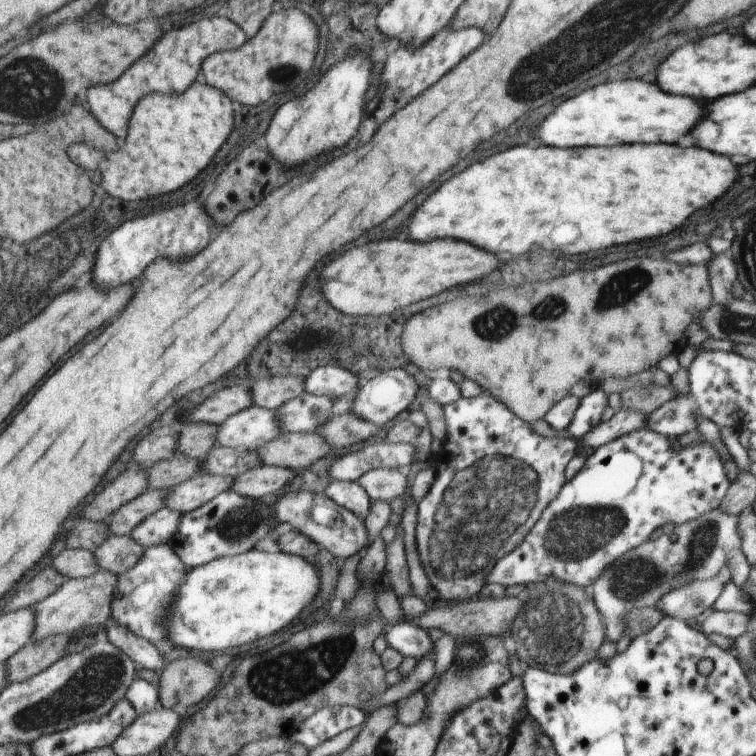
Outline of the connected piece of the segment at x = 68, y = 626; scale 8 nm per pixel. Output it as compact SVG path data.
M106 570L97 571L92 577L67 579L54 594L32 604L34 610L34 632L32 642L58 636L71 635L86 627L99 627L111 618L111 602L114 600L115 587L119 578Z

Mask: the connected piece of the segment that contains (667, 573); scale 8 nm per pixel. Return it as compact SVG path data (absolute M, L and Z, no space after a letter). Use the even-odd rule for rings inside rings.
M719 509L704 512L694 520L678 524L674 534L644 540L640 546L614 560L592 584L594 603L605 620L607 640L615 642L625 634L626 616L633 608L655 606L670 590L694 580L713 578L725 570L728 559L742 548L742 538L738 532L742 513L732 516Z

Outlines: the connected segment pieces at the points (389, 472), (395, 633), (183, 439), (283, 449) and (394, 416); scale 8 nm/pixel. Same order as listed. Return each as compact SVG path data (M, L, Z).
M374 469L357 481L372 501L384 501L389 505L394 499L402 499L409 488L406 471L402 469Z
M402 622L393 626L385 624L382 628L382 634L390 647L401 652L404 657L417 660L435 652L434 642L430 640L428 633L424 628L410 624L410 622Z
M187 422L179 434L177 456L182 453L190 458L204 459L207 456L207 452L217 444L218 433L219 425Z
M320 432L284 433L260 447L257 452L264 465L281 466L301 472L330 454L332 449Z
M388 370L382 372L380 376L376 376L374 380L370 380L368 384L361 384L356 392L355 404L352 412L356 413L360 418L373 422L377 425L386 425L392 421L400 419L406 414L410 404L417 403L424 395L424 391L420 384L416 384L416 380L412 376L406 374L406 370Z

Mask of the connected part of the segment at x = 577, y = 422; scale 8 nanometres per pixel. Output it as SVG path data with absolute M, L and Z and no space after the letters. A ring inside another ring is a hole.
M595 386L587 396L580 400L572 423L564 435L574 440L582 439L603 420L602 415L608 407L608 394Z

